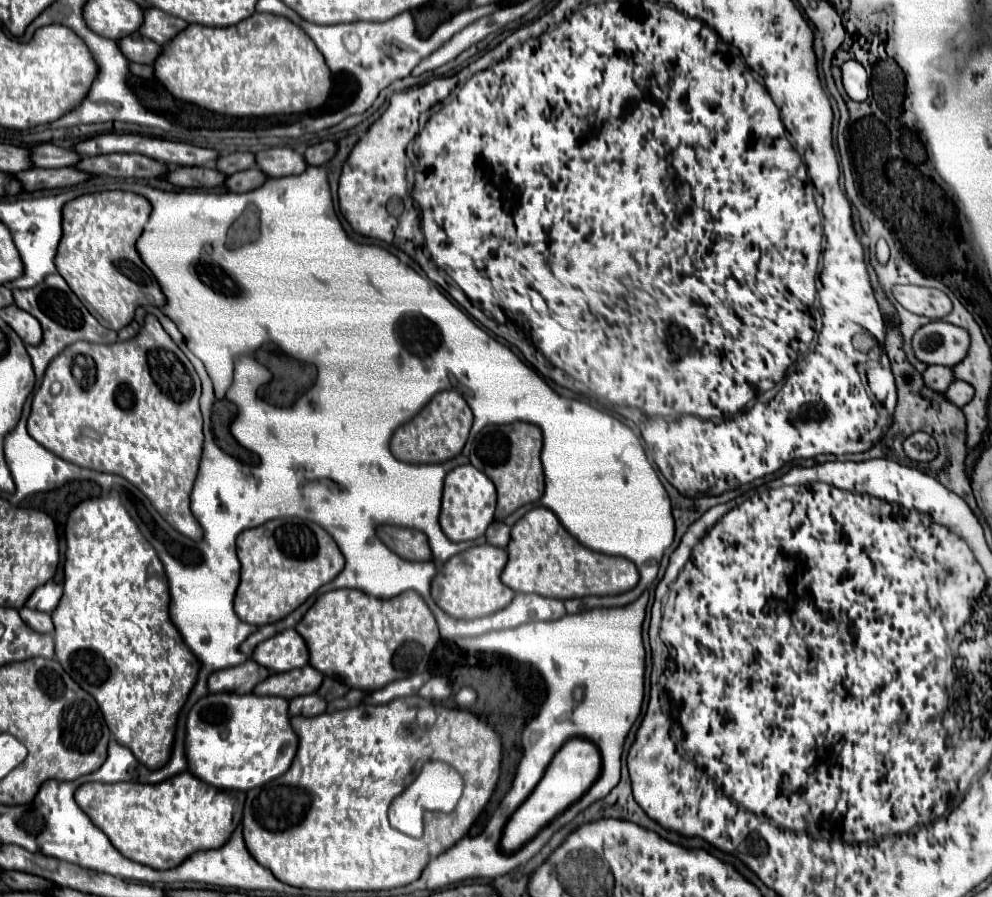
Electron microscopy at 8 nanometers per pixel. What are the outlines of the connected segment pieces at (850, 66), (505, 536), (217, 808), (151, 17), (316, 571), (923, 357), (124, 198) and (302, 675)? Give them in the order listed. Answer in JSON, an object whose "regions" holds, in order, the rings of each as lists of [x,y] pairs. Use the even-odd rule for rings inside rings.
{"regions":[[[[852,59],[842,65],[842,81],[844,81],[844,89],[846,89],[848,97],[852,97],[856,101],[868,99],[870,75],[866,73],[866,69],[858,61]]],[[[494,521],[490,525],[490,529],[486,531],[486,539],[488,539],[488,543],[492,543],[496,547],[506,547],[510,541],[510,527],[502,521]]],[[[180,773],[168,781],[158,785],[142,785],[142,783],[84,783],[78,793],[76,801],[82,811],[100,827],[112,845],[128,859],[138,863],[150,865],[152,869],[174,869],[184,863],[190,855],[208,849],[220,849],[228,843],[230,835],[234,833],[234,805],[236,797],[228,791],[206,785],[192,773]]],[[[146,9],[146,21],[142,23],[140,35],[156,39],[160,45],[166,45],[176,37],[176,33],[182,33],[188,27],[186,21],[176,19],[160,9]]],[[[274,519],[242,531],[236,543],[238,559],[242,563],[236,613],[242,621],[256,627],[284,619],[344,569],[344,555],[332,535],[314,521]]],[[[932,321],[918,329],[912,341],[916,357],[928,365],[958,365],[970,349],[970,333],[946,321]]],[[[130,191],[82,195],[70,201],[64,209],[64,237],[56,257],[58,273],[76,293],[76,297],[84,305],[94,307],[114,331],[130,325],[140,305],[166,305],[162,289],[158,301],[158,281],[136,251],[136,241],[142,235],[150,213],[150,201]]],[[[306,665],[302,669],[292,669],[286,673],[272,673],[266,681],[262,681],[254,693],[256,695],[282,695],[286,699],[292,697],[300,697],[300,695],[308,695],[308,693],[316,693],[322,685],[324,675]]]]}

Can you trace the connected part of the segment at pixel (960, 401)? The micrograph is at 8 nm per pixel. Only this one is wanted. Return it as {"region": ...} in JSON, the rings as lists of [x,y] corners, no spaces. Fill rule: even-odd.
{"region":[[[954,381],[950,385],[950,389],[946,391],[946,397],[950,397],[950,401],[956,401],[956,405],[964,407],[966,403],[972,401],[974,387],[970,383],[966,383],[966,381]]]}

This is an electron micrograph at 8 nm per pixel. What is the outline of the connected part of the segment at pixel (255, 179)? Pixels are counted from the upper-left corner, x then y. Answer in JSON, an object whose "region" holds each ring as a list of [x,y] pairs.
{"region":[[[252,167],[252,169],[246,169],[242,173],[234,173],[226,179],[226,187],[230,191],[236,191],[236,193],[244,193],[244,191],[252,191],[252,189],[258,189],[262,185],[262,181],[268,181],[268,175],[262,173],[260,167]]]}

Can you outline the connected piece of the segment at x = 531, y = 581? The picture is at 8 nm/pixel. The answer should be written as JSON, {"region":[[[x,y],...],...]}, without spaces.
{"region":[[[546,507],[528,511],[514,527],[508,545],[508,563],[502,583],[516,593],[538,593],[556,599],[582,599],[588,595],[620,595],[638,585],[638,569],[624,557],[612,557],[592,551],[578,543]]]}

